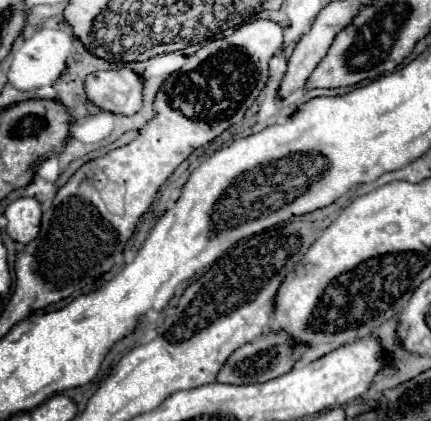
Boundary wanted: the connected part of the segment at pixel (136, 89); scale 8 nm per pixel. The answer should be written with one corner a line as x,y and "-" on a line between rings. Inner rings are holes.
130,66
94,72
84,82
90,102
100,110
116,114
136,114
142,108
144,80

